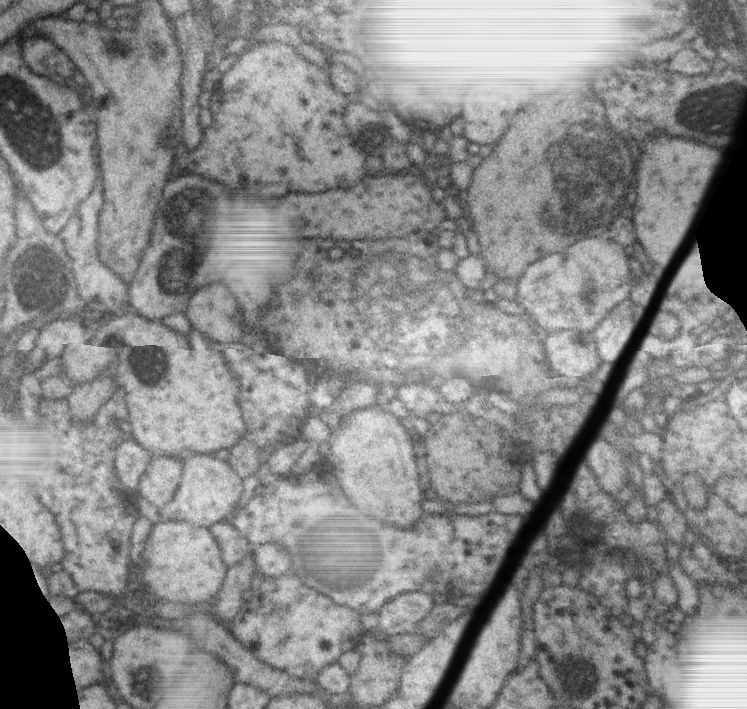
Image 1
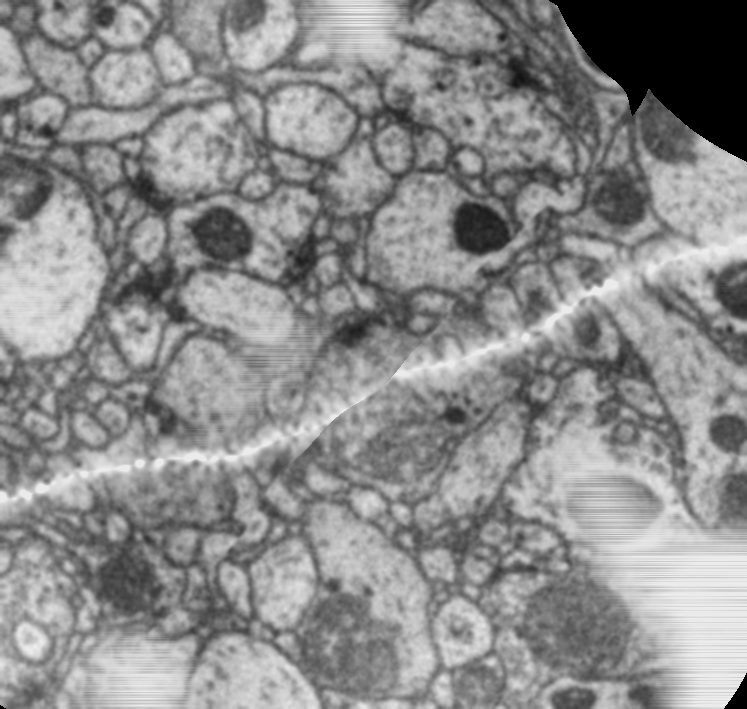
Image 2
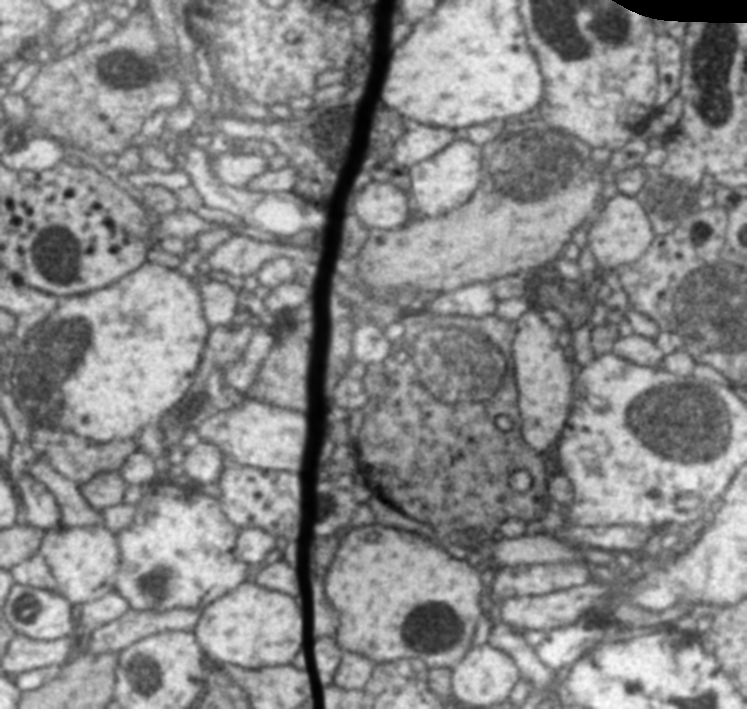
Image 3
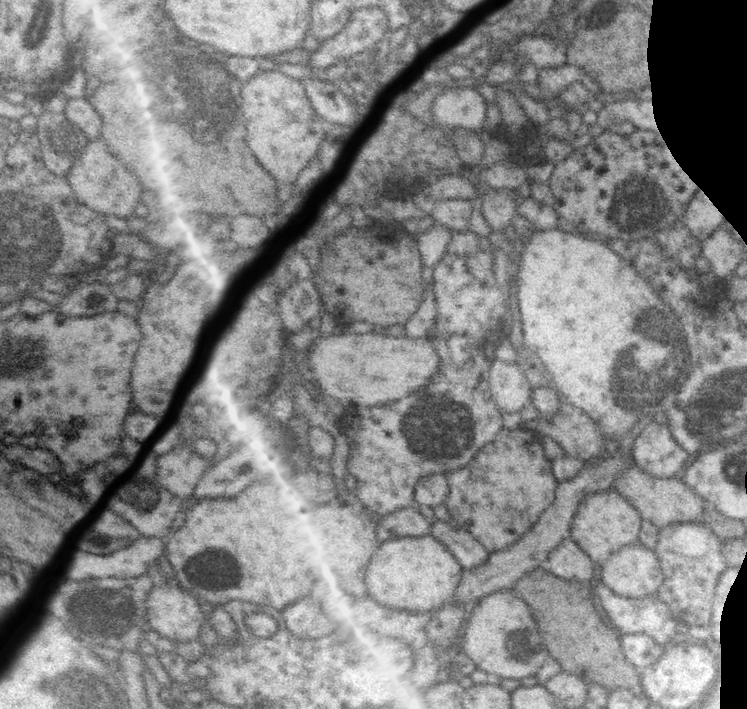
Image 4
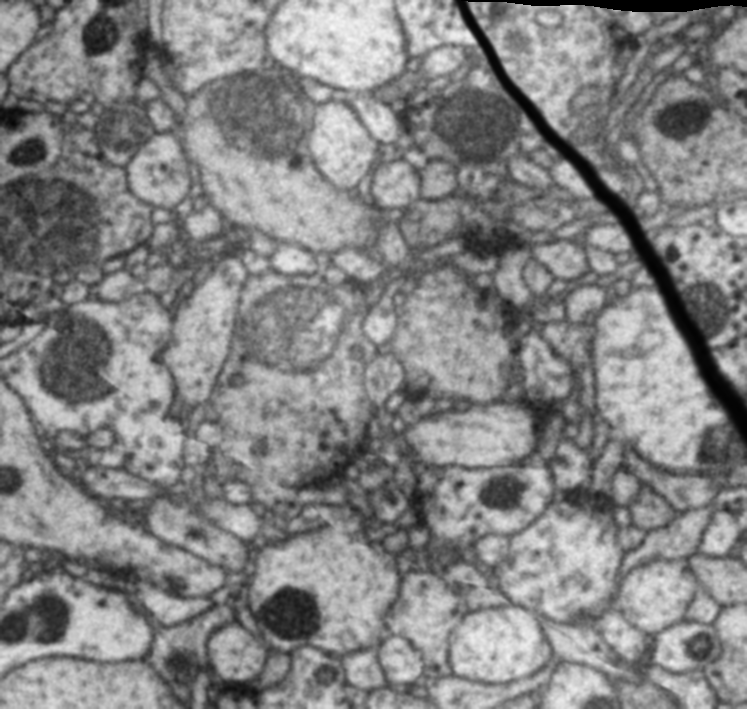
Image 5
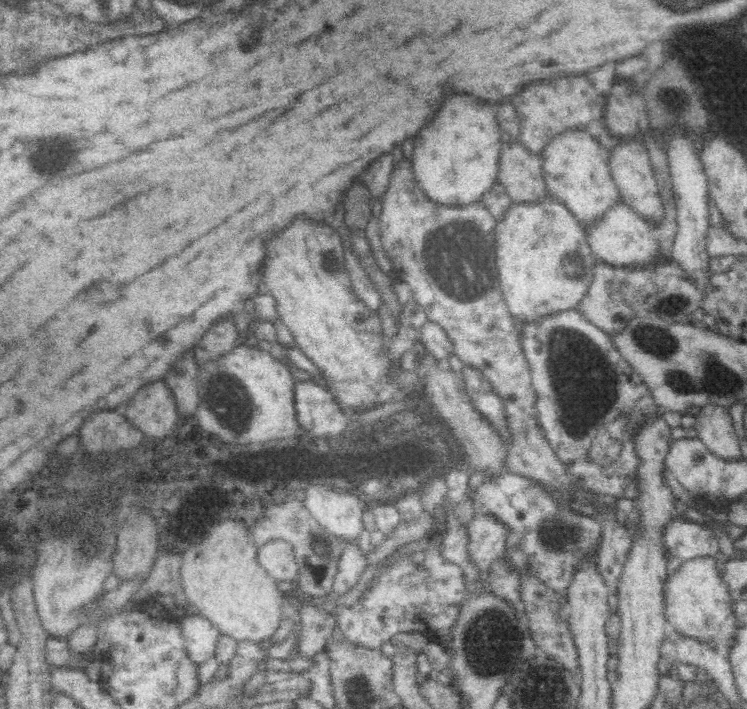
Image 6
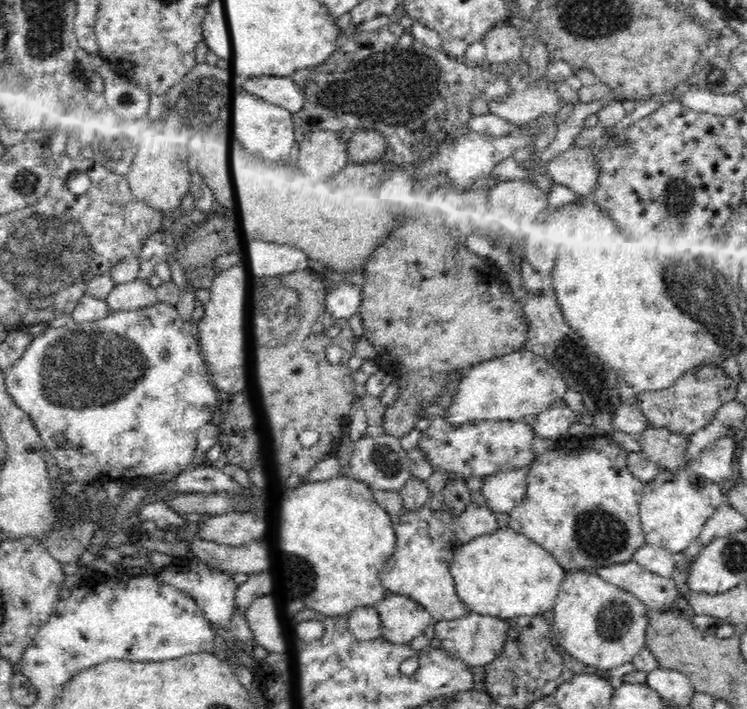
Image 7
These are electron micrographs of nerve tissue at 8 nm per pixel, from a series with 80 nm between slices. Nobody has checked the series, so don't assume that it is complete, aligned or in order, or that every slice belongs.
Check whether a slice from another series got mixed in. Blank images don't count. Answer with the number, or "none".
6

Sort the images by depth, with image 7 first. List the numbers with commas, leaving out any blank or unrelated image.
7, 3, 5, 2, 4, 1

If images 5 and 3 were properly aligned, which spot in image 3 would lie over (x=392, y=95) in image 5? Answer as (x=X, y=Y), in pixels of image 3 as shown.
(x=400, y=119)

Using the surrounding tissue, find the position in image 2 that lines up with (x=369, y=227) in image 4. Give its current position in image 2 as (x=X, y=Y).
(x=190, y=442)

